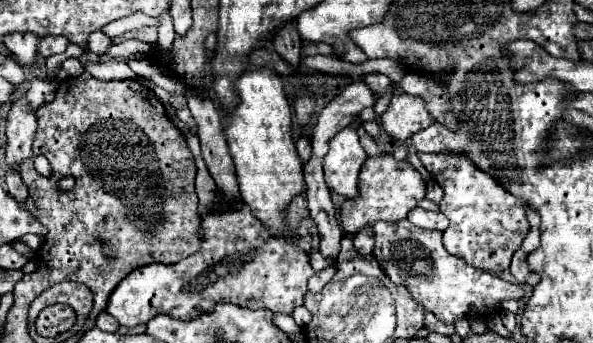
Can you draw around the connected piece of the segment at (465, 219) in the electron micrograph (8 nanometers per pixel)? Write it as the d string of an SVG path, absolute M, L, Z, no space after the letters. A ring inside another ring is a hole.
M441 152L419 154L419 158L445 192L441 212L451 222L449 228L443 232L443 244L447 246L447 250L451 250L451 254L463 258L469 266L475 266L479 270L507 270L513 252L521 246L523 238L529 232L527 204L523 206L523 200L511 196L491 176L477 170L477 166L473 166L465 156Z

